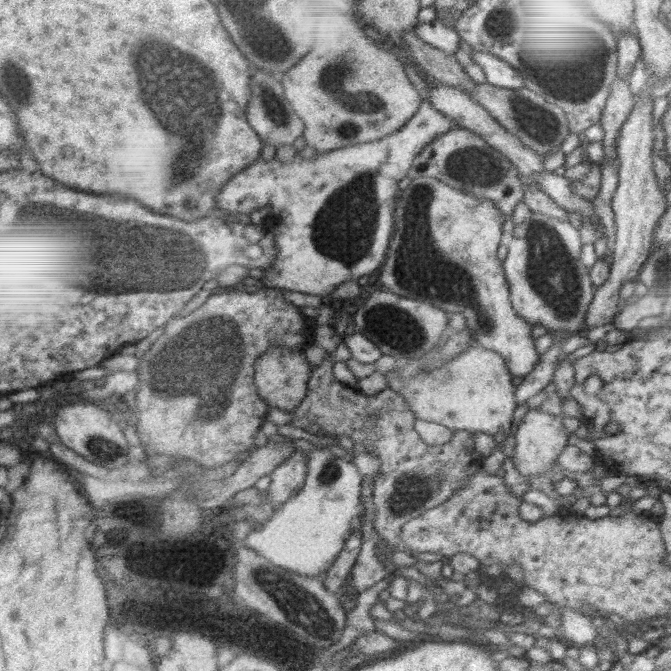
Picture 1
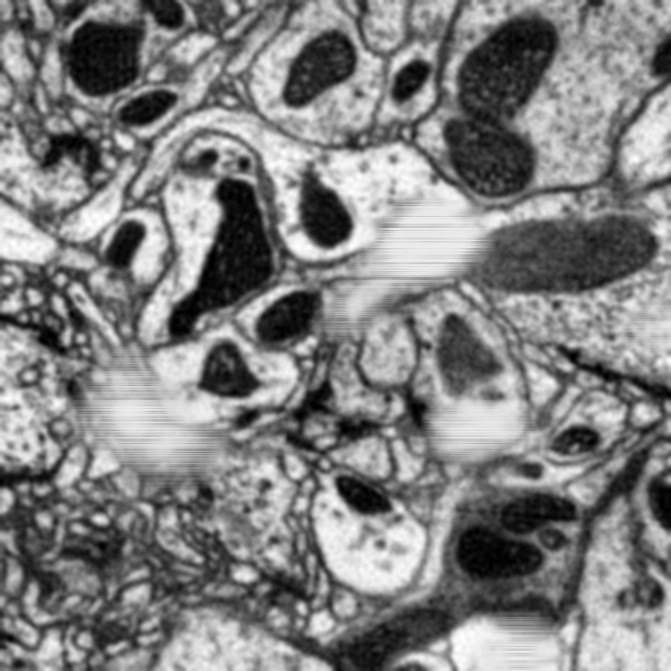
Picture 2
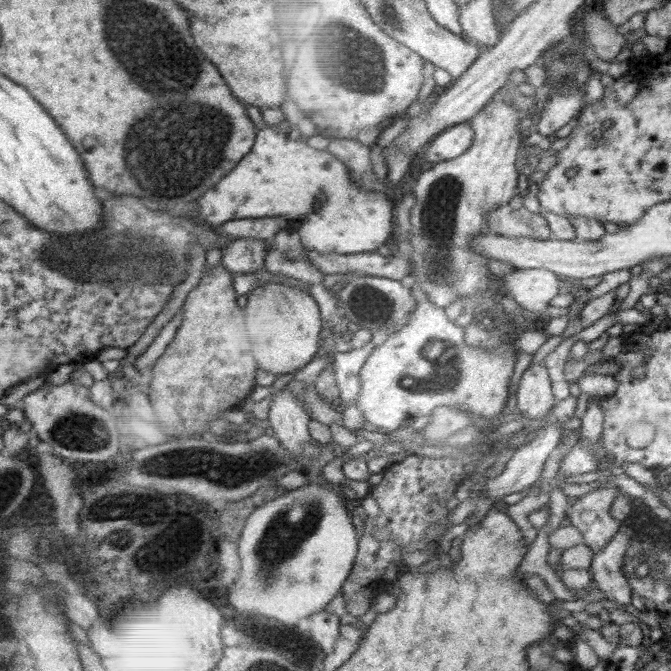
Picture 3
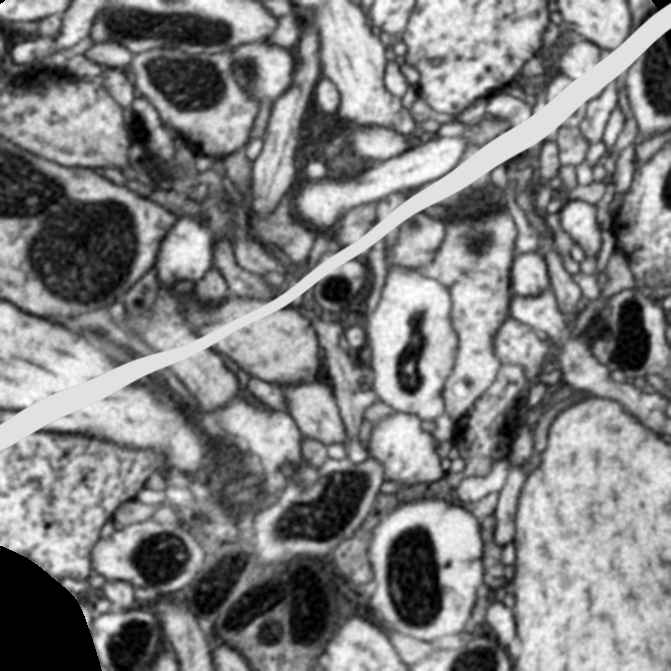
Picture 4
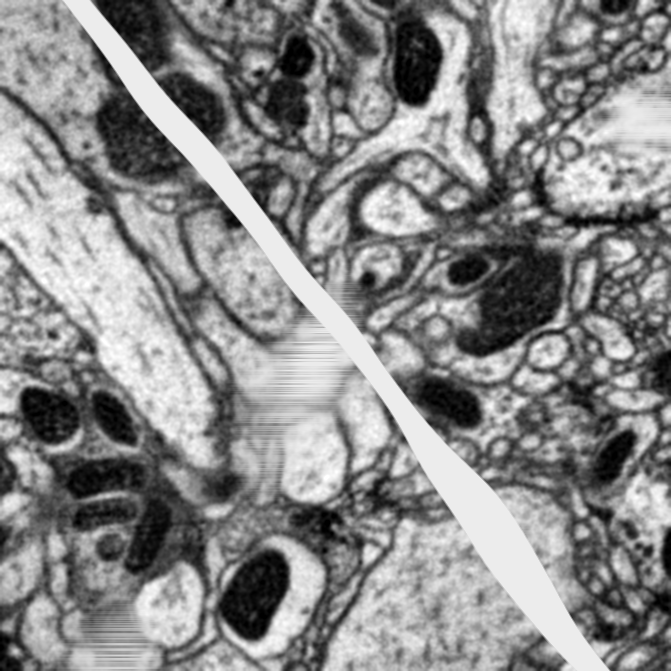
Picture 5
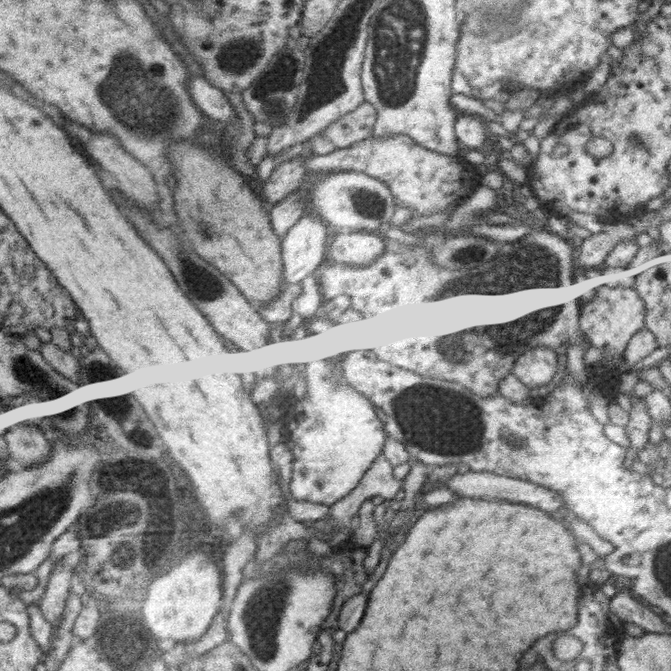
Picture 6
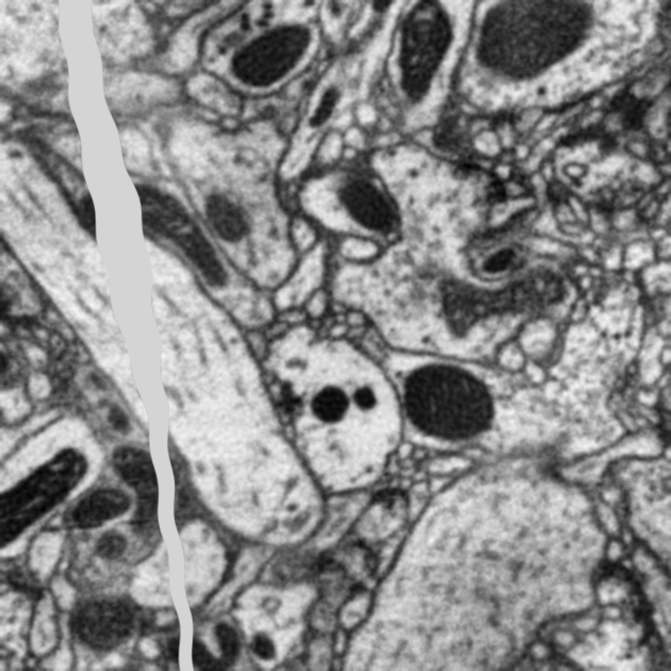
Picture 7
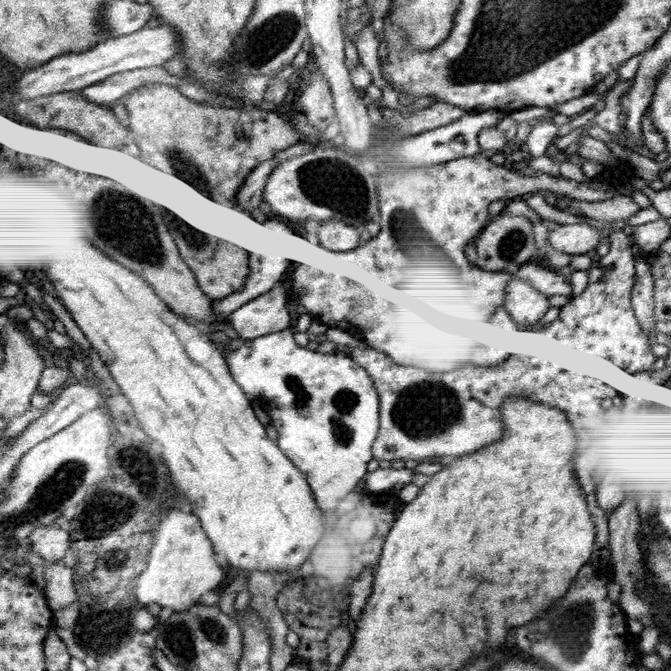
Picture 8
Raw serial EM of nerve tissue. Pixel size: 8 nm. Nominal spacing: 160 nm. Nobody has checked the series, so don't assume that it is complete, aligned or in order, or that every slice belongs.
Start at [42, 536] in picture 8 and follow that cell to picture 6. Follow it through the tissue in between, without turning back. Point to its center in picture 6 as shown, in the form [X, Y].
[58, 588]

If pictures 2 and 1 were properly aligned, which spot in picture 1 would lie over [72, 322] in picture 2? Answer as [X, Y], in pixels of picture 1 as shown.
[598, 322]

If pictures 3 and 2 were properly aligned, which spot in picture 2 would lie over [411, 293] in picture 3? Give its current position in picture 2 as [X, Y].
[259, 293]

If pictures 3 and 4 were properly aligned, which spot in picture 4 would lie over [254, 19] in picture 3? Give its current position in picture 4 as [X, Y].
[91, 104]

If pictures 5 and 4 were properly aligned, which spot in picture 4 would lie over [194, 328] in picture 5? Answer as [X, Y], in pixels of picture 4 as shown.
[219, 393]

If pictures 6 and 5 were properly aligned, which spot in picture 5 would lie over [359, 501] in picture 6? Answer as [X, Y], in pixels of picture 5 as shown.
[340, 501]

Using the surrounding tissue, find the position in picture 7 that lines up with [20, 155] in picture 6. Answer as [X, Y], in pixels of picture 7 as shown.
[5, 173]

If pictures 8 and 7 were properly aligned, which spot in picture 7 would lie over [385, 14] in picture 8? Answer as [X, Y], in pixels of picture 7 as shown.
[399, 28]

